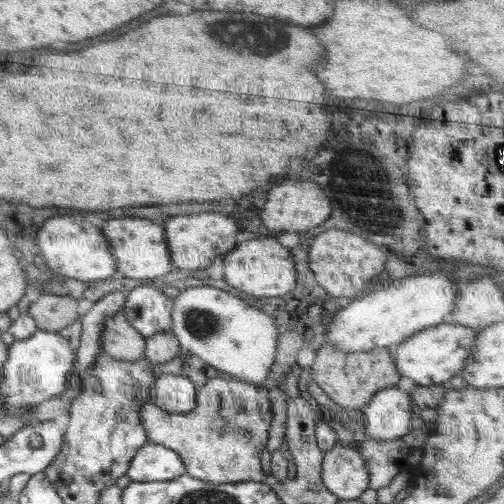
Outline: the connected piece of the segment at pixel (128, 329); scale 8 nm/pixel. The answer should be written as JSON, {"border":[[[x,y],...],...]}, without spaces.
{"border":[[[122,311],[105,318],[101,334],[101,347],[106,354],[121,361],[135,361],[145,352],[143,337],[124,316]]]}

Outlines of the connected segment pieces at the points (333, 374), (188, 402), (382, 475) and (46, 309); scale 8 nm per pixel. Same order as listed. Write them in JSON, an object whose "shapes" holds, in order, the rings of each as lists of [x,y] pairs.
{"shapes":[[[[325,342],[316,353],[314,363],[311,367],[311,376],[316,384],[336,403],[345,408],[363,409],[370,402],[370,399],[382,390],[387,390],[399,384],[401,379],[398,374],[396,365],[393,361],[393,352],[396,350],[398,344],[392,347],[376,347],[368,351],[360,352],[342,352],[337,350],[337,346]]],[[[160,373],[153,383],[153,403],[172,413],[187,413],[197,406],[197,389],[186,375]]],[[[399,436],[390,440],[372,440],[366,439],[357,442],[357,449],[365,460],[366,468],[369,470],[368,488],[379,491],[381,488],[388,486],[404,470],[404,464],[410,462],[410,455],[413,450],[406,445]]],[[[44,292],[30,303],[25,312],[35,320],[38,330],[65,332],[70,324],[80,319],[77,312],[78,299],[70,295],[55,295]]]]}

